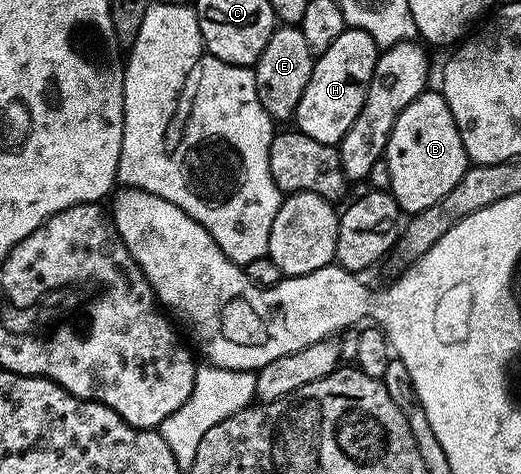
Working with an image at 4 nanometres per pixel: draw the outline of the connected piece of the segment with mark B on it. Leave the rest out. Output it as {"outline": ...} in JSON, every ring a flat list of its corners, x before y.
{"outline":[[424,92,417,96,417,100,413,100,413,104,409,104,401,116,397,116,385,155,391,177,389,193,397,200,400,211,407,216,437,204,445,192,453,192,453,184,461,180,469,165,467,153,461,144,461,132,457,132,449,104,442,93,431,93]]}

